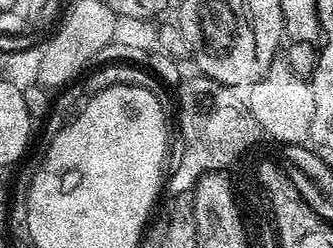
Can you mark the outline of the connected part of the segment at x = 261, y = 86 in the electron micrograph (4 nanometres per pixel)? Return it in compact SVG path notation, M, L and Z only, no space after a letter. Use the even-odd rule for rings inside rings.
M283 55L273 58L271 67L255 82L248 86L247 104L251 115L261 128L262 134L267 138L274 137L275 140L281 141L282 146L287 145L305 145L309 141L309 132L311 131L311 119L315 119L315 95L313 94L312 84L306 78L295 75Z

